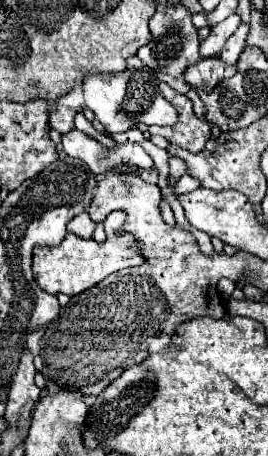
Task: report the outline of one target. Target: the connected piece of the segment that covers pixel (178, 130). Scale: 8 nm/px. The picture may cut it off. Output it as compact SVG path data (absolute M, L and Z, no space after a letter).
M160 83L160 93L166 95L166 101L170 101L178 109L178 121L174 125L168 125L168 127L152 125L152 127L148 127L148 131L152 135L166 137L170 143L180 145L180 147L188 149L190 153L202 151L204 145L206 145L206 141L212 135L208 121L196 117L194 111L192 111L190 99L184 97L184 95L180 95L178 91L174 91L170 85Z

